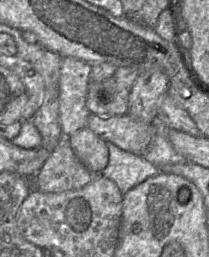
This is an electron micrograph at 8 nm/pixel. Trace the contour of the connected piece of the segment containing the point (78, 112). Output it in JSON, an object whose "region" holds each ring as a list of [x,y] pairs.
{"region":[[[64,57],[59,78],[59,116],[64,137],[86,128],[91,115],[87,95],[92,65],[73,57]]]}

